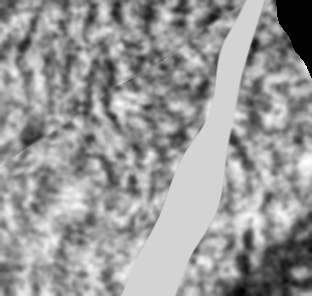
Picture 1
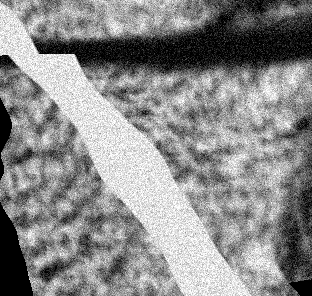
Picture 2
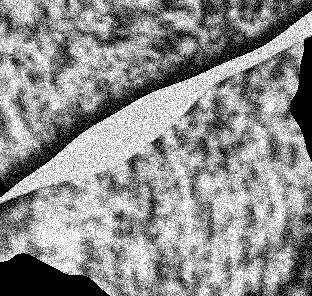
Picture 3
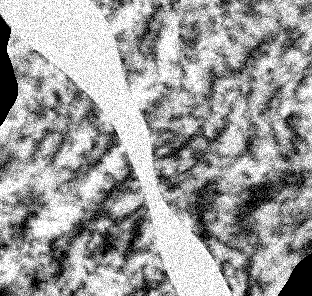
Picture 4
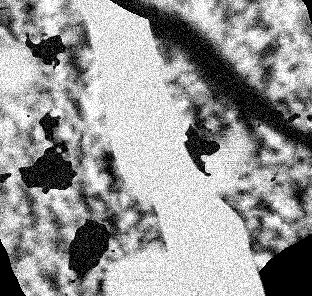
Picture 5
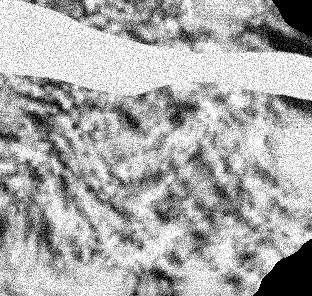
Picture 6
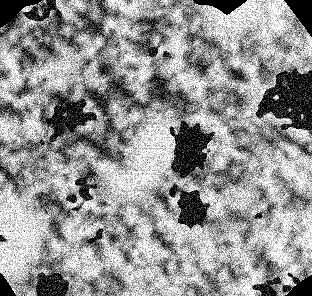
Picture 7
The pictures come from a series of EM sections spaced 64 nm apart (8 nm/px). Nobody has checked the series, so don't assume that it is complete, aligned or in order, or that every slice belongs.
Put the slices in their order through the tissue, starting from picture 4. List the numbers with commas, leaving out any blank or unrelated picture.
4, 7, 3, 5, 6, 2, 1

